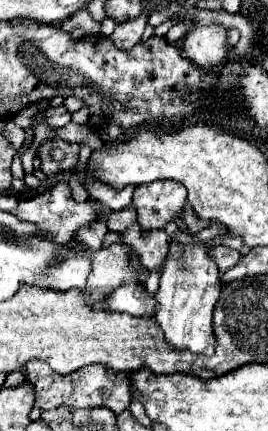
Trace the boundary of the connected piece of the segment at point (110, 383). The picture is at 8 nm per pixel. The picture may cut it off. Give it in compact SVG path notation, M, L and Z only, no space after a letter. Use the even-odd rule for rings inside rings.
M34 359L26 365L26 377L34 385L34 407L56 409L58 403L68 407L108 407L116 415L130 407L130 379L126 373L112 371L112 367L82 367L80 371L60 375L48 367L48 363Z

